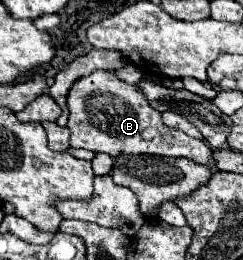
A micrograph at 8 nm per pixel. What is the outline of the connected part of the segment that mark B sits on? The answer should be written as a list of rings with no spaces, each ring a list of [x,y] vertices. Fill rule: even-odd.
[[[97,70],[91,76],[77,80],[67,96],[67,106],[71,112],[67,124],[71,130],[71,148],[85,148],[95,154],[103,152],[113,158],[123,154],[189,158],[213,168],[213,152],[203,140],[195,140],[185,132],[167,128],[161,120],[161,112],[151,108],[141,88],[119,80],[113,72]]]

